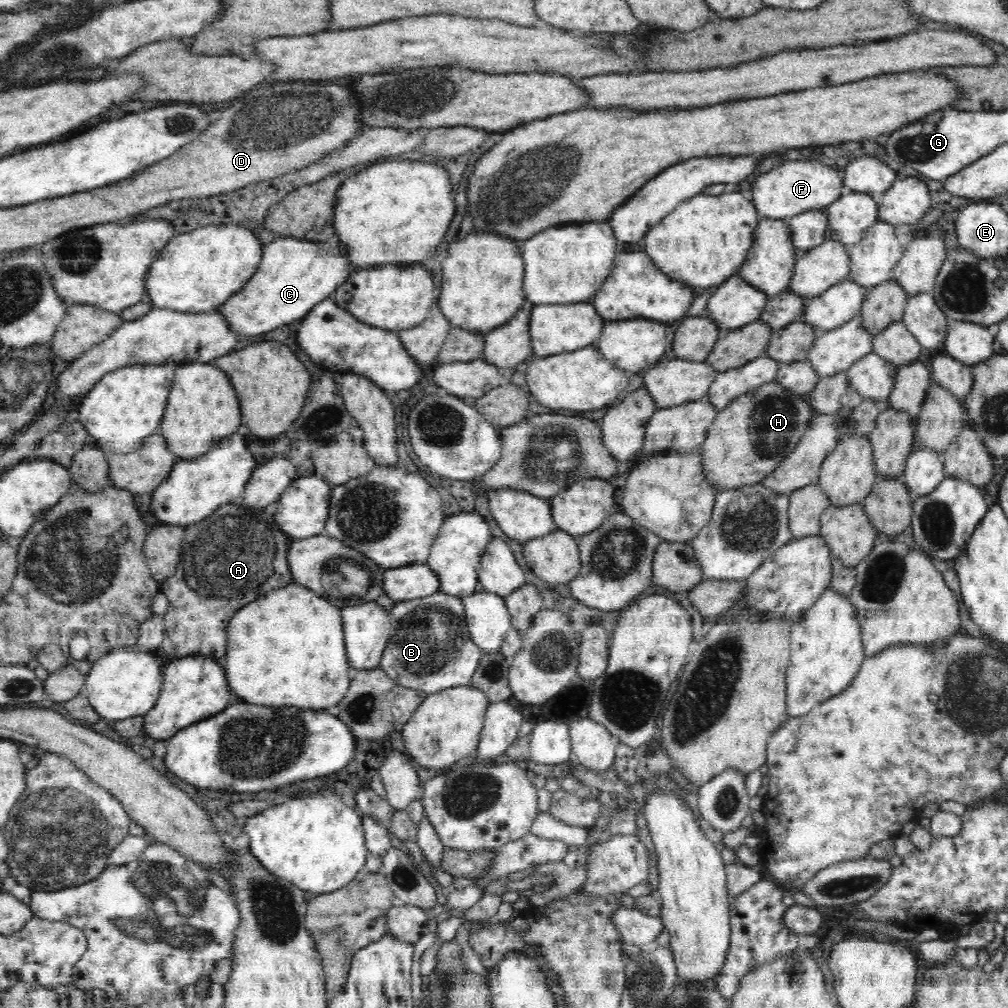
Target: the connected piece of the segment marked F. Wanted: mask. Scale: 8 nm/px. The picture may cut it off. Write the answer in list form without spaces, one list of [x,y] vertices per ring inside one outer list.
[[[794,160],[784,162],[772,170],[755,178],[752,184],[753,198],[758,218],[783,219],[796,216],[812,209],[824,209],[830,206],[845,191],[842,173],[823,162]]]

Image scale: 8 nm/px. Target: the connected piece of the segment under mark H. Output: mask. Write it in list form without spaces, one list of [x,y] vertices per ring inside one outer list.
[[[776,380],[738,396],[717,412],[700,446],[706,479],[724,491],[762,482],[794,452],[815,413],[807,396],[787,392]]]

